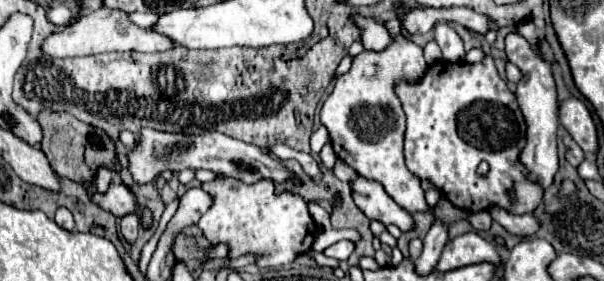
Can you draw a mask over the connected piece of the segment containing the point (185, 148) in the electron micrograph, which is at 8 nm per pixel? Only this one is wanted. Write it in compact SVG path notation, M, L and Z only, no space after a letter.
M141 128L137 136L137 144L127 152L127 160L129 160L129 172L133 176L133 182L137 184L149 184L165 170L179 172L185 168L193 168L193 170L205 168L215 174L235 176L247 184L253 184L261 178L271 178L273 182L291 178L291 172L281 168L281 164L273 160L269 154L261 152L261 148L245 144L221 132L203 132L199 136L185 136L185 134L173 134L173 132L159 132L153 128Z

